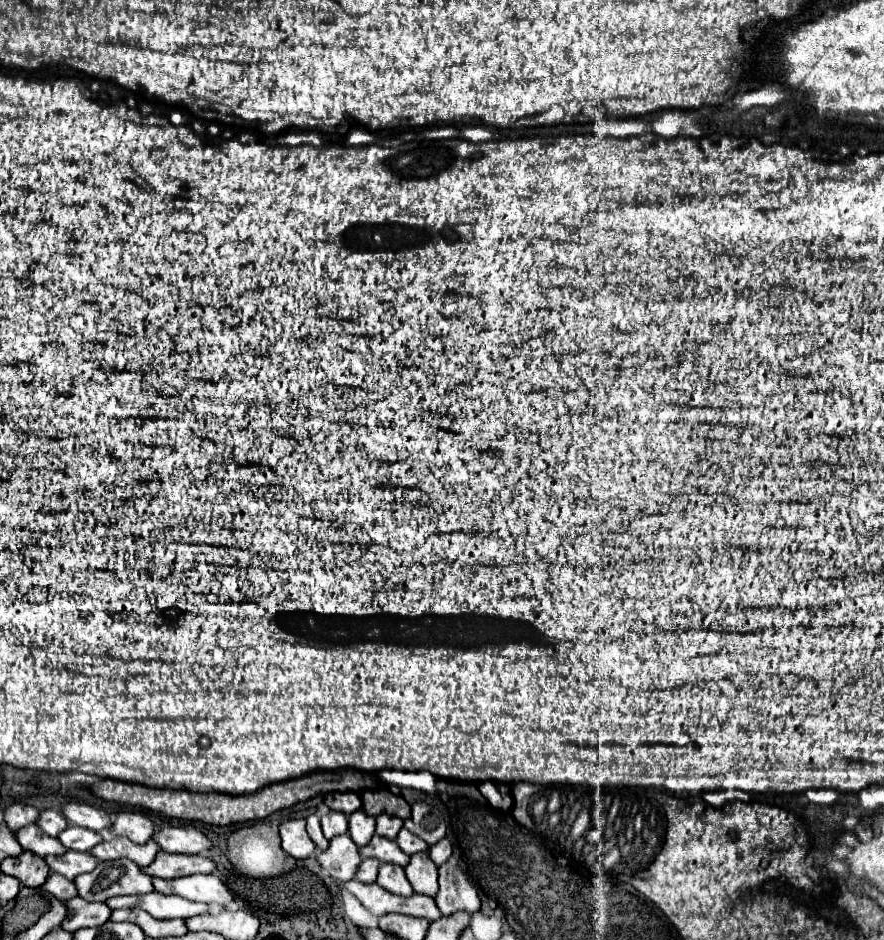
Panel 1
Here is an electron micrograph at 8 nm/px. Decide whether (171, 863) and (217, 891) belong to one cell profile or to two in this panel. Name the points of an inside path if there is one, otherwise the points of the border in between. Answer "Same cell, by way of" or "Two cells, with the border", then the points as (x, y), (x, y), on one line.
Two cells, with the border (152, 877), (159, 877), (170, 880), (175, 878), (182, 878), (185, 876), (192, 876), (193, 874), (214, 873)

